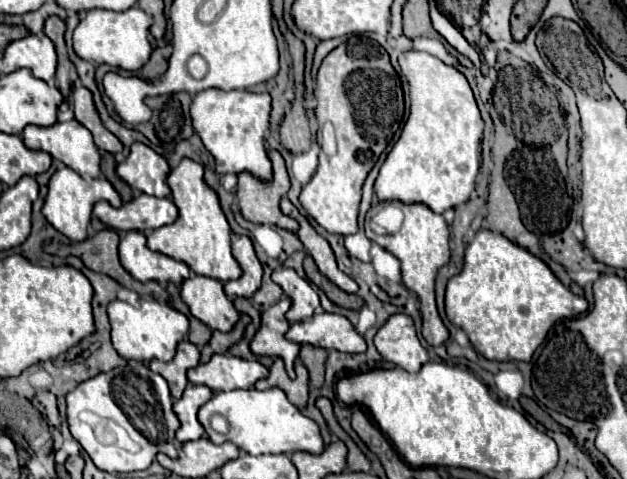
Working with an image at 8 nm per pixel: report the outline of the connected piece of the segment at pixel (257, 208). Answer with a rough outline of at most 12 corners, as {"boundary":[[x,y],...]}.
{"boundary":[[269,150],[275,180],[263,188],[239,176],[237,198],[245,220],[299,230],[279,210],[291,182],[285,160]]}

